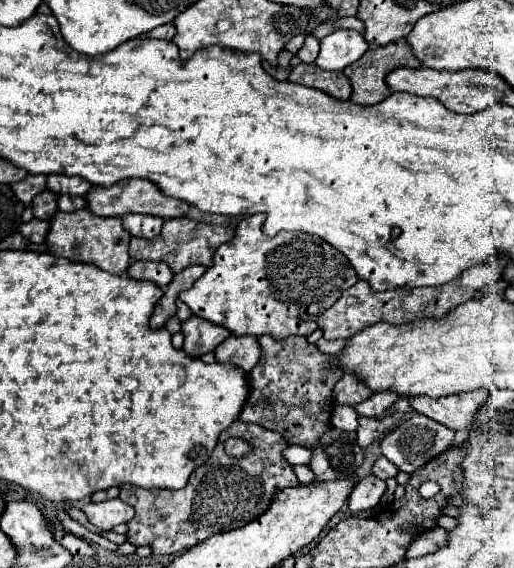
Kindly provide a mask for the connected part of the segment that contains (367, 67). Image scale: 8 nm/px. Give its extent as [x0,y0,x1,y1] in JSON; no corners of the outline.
[343,39,421,105]

